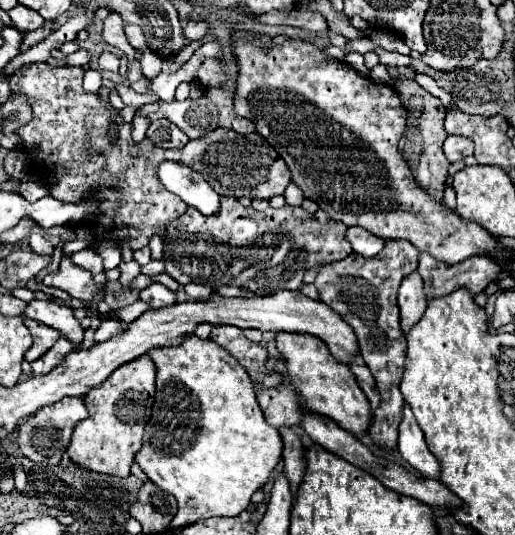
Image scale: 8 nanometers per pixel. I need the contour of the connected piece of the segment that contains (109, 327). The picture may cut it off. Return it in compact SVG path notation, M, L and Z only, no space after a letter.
M106 319L96 330L94 335L95 343L103 342L113 336L121 335L128 328L129 324L113 319Z

